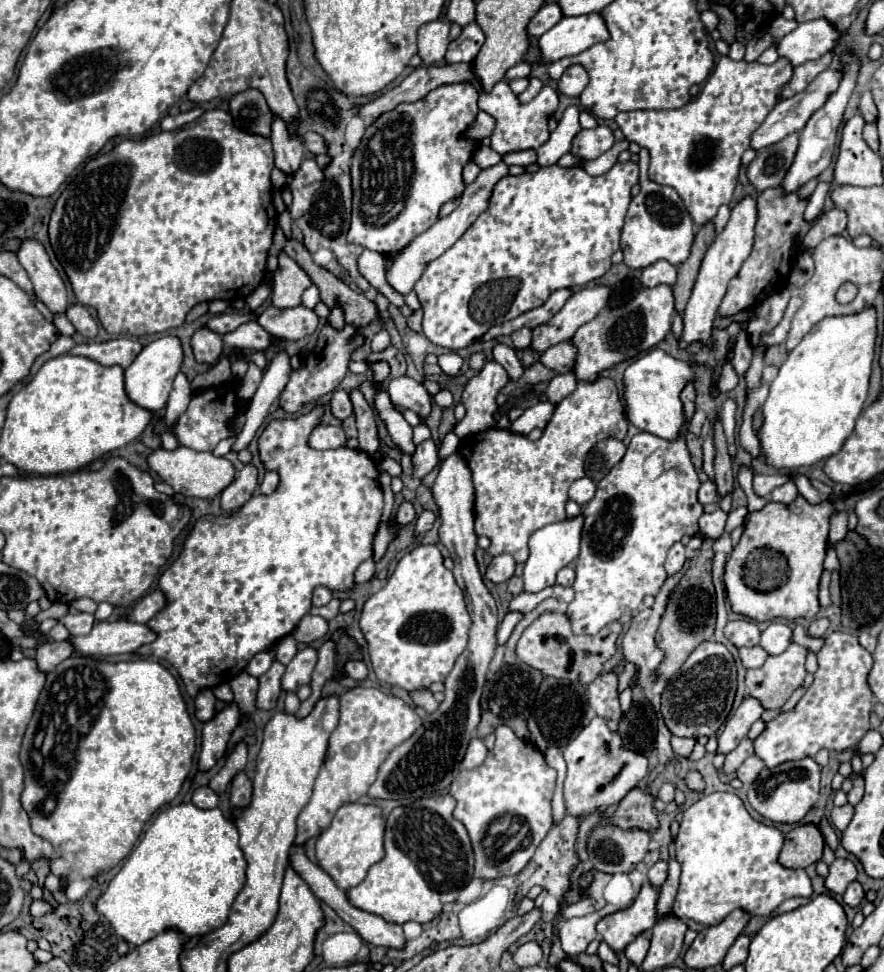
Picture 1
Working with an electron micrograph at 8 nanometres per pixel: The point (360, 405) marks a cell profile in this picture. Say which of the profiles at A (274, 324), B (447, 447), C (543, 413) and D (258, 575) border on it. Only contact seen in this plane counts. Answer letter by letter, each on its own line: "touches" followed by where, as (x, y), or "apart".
A: apart
B: apart
C: apart
D: touches (365, 452)

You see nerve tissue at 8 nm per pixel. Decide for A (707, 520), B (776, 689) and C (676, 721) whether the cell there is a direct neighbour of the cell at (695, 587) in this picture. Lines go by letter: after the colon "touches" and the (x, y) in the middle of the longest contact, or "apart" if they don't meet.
A: touches (708, 537)
B: apart
C: touches (689, 655)

